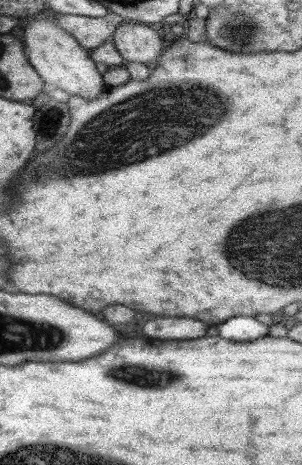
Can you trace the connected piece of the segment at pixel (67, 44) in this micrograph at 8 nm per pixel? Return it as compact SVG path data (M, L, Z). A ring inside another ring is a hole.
M41 16L27 22L29 26L21 32L21 42L29 64L41 77L47 88L58 88L70 96L87 100L97 99L104 91L105 84L101 71L95 69L95 63L89 58L88 50L81 48L70 34L61 30L53 21L53 16Z

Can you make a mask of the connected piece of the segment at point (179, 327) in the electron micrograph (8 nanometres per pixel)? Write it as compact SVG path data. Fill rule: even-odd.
M151 318L143 324L141 334L157 340L191 340L201 338L207 326L189 318Z

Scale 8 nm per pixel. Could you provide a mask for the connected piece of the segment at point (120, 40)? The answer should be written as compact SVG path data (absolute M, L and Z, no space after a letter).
M122 22L112 32L110 39L126 62L152 67L163 51L159 39L161 31L160 28L137 22Z

